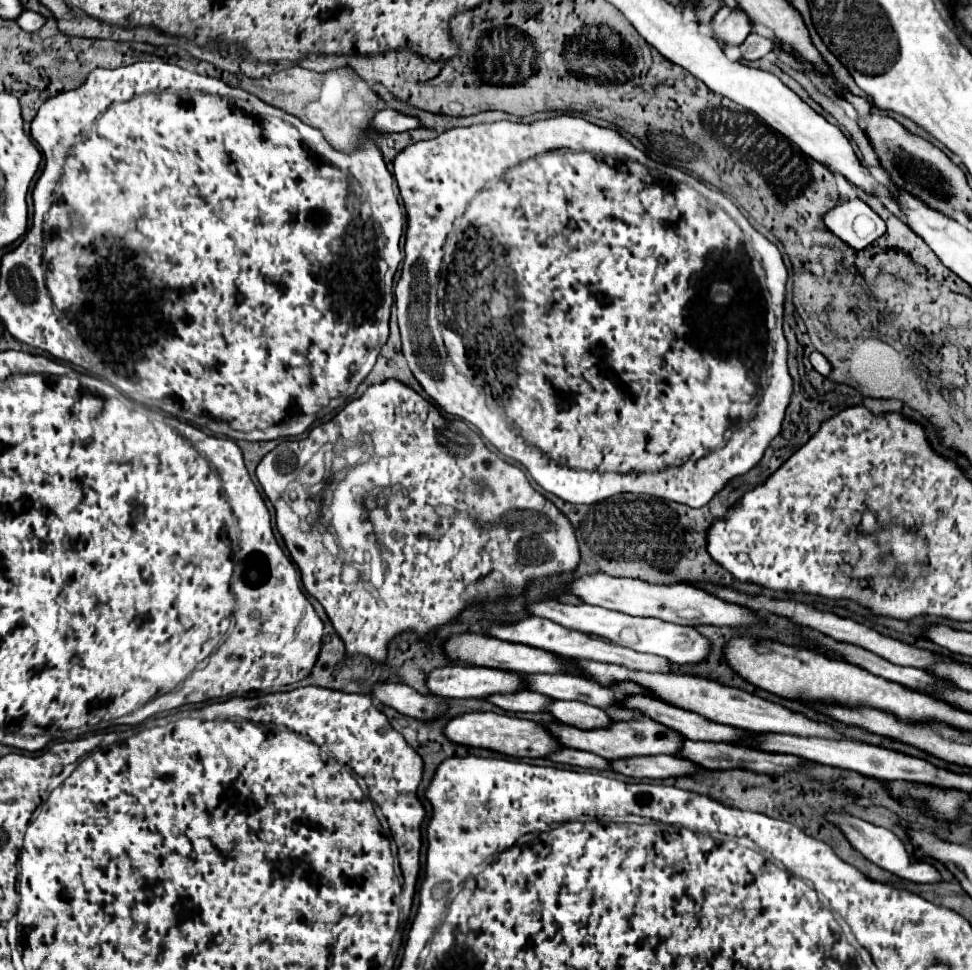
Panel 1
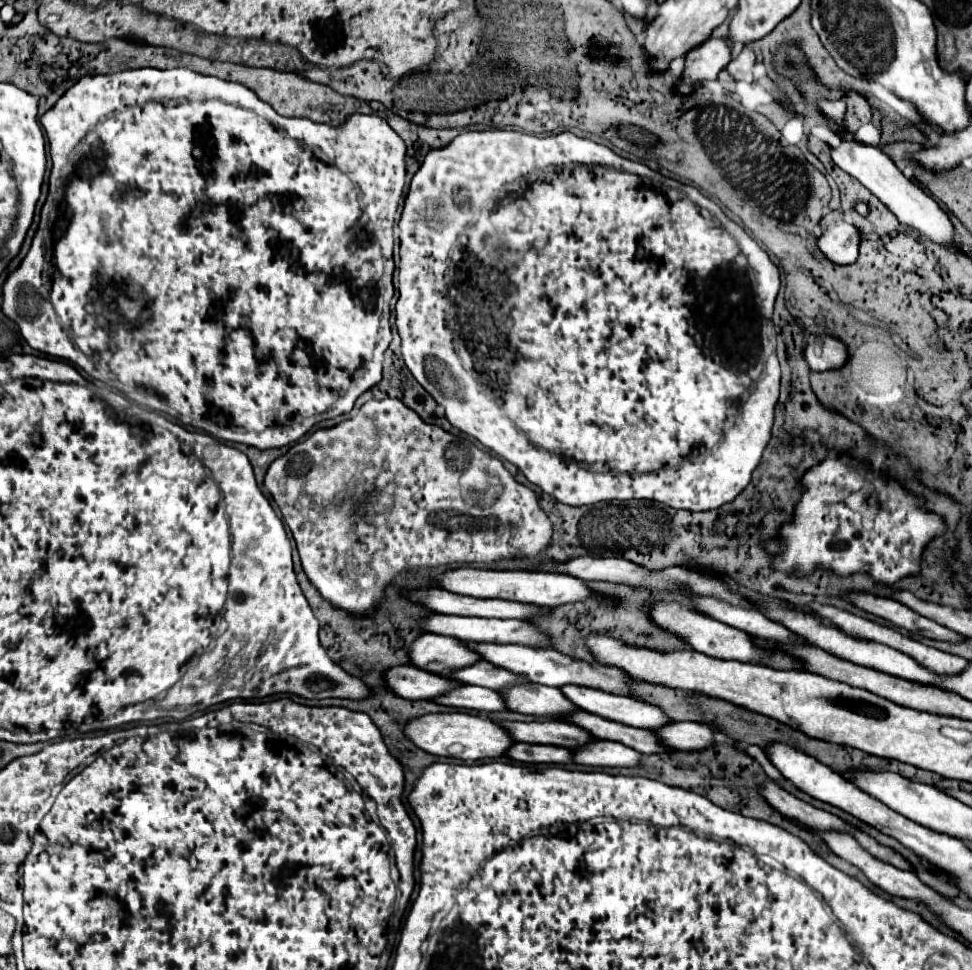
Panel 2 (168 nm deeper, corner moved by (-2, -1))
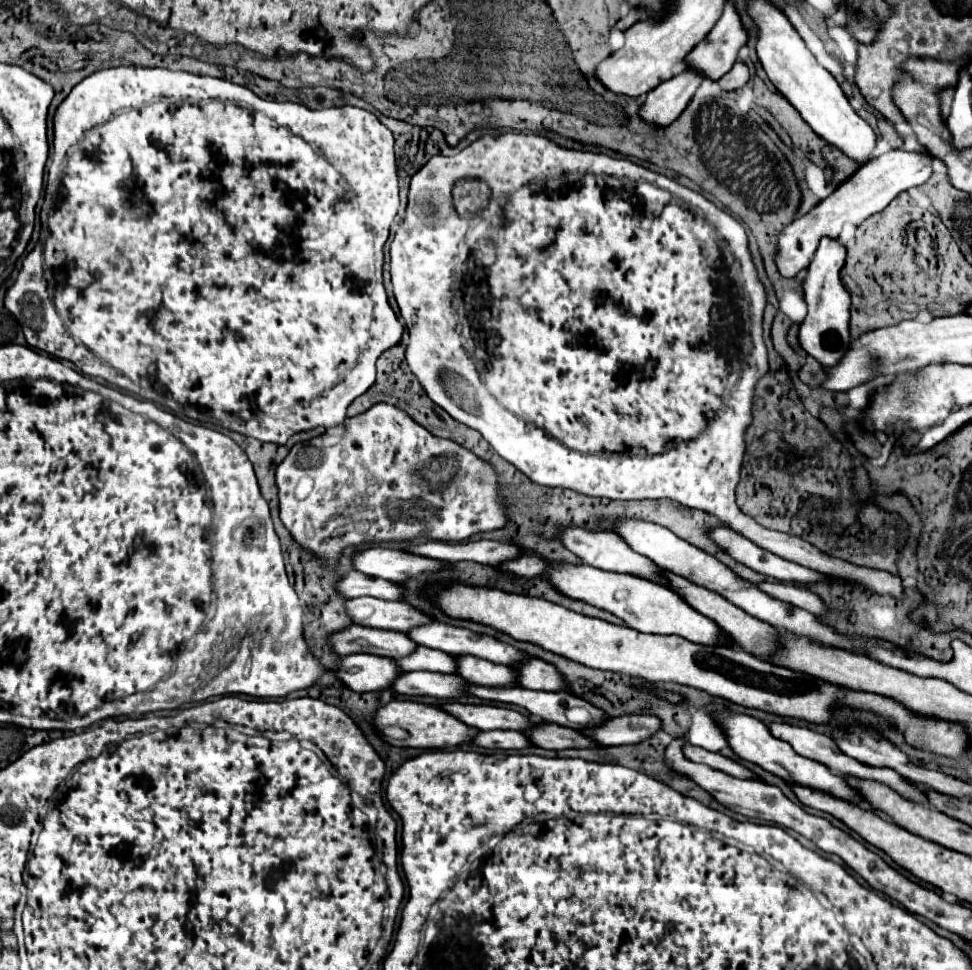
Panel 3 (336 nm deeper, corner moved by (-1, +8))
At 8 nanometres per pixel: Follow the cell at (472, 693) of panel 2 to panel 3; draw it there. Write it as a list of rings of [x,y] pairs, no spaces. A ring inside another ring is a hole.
[[[411,671],[397,675],[397,681],[393,681],[389,689],[399,695],[431,695],[437,699],[445,699],[465,695],[465,687],[467,681],[455,673],[443,675],[431,671]]]

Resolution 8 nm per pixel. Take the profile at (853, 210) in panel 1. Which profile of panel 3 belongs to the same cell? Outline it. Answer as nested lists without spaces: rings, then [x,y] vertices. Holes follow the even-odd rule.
[[[821,239],[819,249],[807,269],[807,277],[803,281],[803,295],[807,303],[807,315],[799,325],[799,343],[801,347],[815,357],[821,365],[835,365],[849,349],[849,309],[851,297],[839,279],[839,271],[845,263],[845,247],[841,247],[833,239]]]

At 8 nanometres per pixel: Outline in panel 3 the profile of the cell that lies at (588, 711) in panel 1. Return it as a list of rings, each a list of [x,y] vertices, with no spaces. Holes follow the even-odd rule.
[[[455,655],[457,659],[457,675],[461,675],[465,681],[483,685],[483,687],[515,687],[517,675],[507,665],[497,665],[487,659],[475,657],[475,655]]]

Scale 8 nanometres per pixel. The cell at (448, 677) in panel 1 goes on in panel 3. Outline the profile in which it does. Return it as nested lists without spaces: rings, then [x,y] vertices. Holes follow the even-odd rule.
[[[369,653],[347,655],[339,659],[335,669],[335,677],[349,687],[351,691],[365,693],[365,691],[381,691],[387,689],[393,679],[399,675],[397,663],[387,657],[377,657]]]

